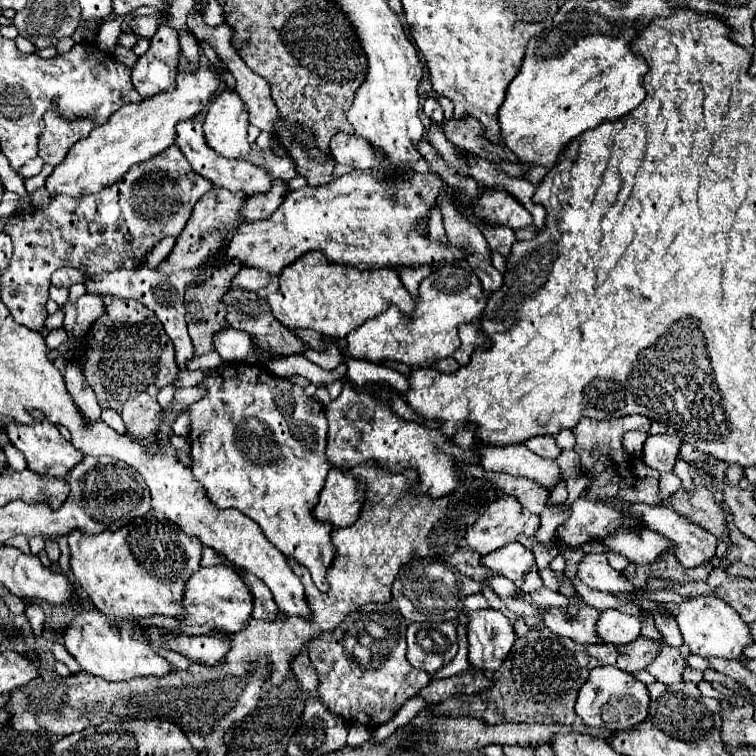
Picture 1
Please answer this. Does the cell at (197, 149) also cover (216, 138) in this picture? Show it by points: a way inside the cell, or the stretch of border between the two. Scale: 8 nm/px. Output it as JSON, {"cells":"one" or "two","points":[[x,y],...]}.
{"cells":"two","points":[[203,121],[202,129],[204,130],[204,139],[208,147],[214,149],[216,153],[219,153],[226,159],[244,158]]}

